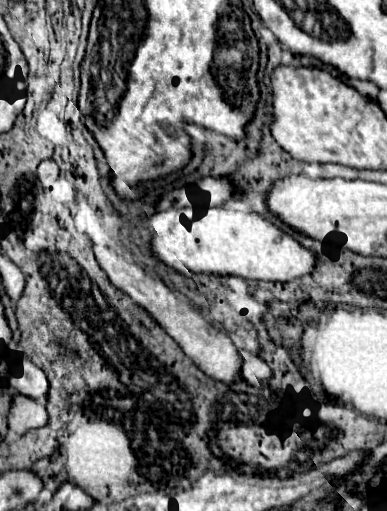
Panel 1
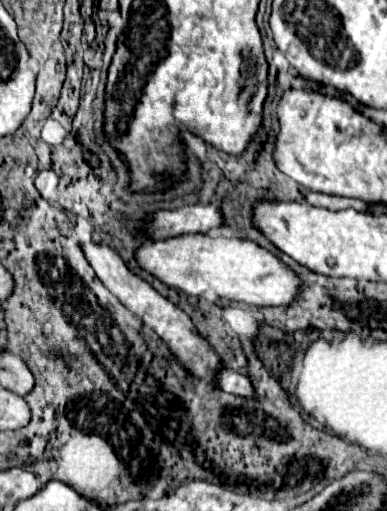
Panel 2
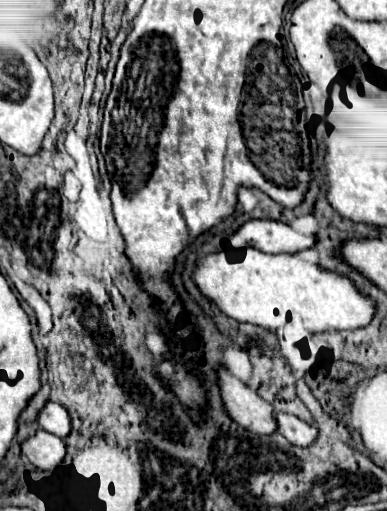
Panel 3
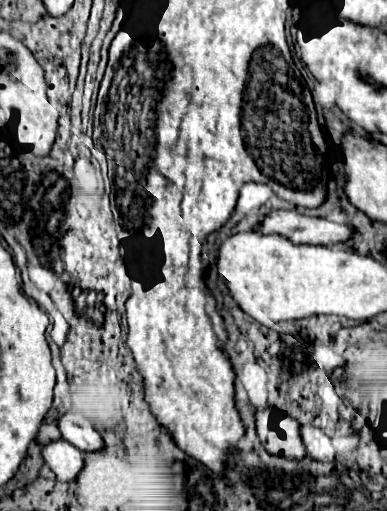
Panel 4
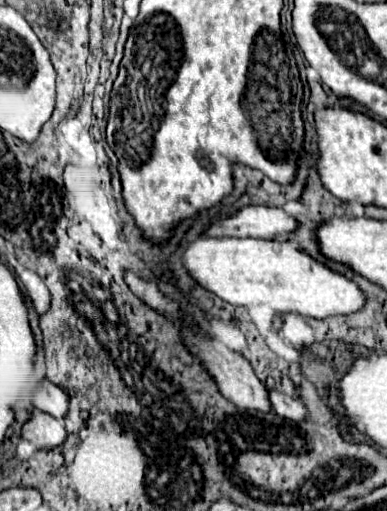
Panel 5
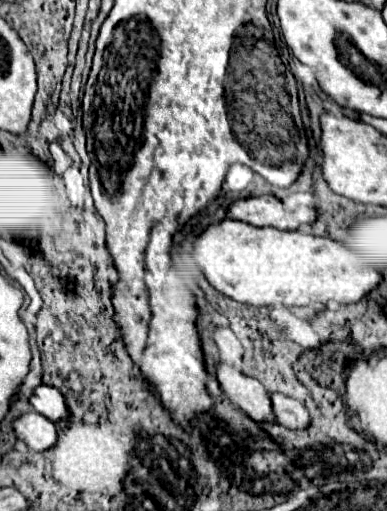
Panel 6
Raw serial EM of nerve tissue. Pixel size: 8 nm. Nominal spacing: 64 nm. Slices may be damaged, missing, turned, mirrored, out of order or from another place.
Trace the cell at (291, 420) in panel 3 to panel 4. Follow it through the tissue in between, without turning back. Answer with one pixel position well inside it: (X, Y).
(318, 446)

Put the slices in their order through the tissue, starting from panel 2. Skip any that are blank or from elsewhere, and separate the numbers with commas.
2, 1, 5, 3, 6, 4

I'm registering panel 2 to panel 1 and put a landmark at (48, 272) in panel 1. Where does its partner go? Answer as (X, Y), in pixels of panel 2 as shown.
(47, 276)

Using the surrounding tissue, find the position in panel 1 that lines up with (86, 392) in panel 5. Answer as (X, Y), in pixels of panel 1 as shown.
(73, 379)

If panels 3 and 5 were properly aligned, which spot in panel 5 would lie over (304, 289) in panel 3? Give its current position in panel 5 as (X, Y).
(308, 273)

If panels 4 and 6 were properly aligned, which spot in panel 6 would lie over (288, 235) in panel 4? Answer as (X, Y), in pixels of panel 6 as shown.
(277, 219)

